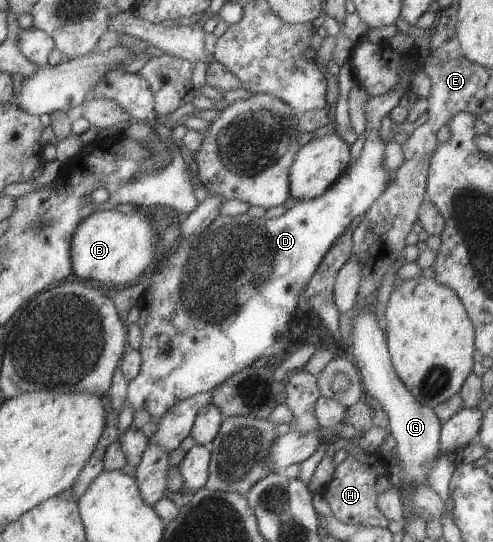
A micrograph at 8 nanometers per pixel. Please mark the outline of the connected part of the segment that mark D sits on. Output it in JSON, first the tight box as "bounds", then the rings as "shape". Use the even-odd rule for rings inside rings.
{"bounds":[125,66,411,420],"shape":[[[401,66],[398,75],[398,83],[389,92],[381,94],[380,96],[367,96],[364,103],[365,118],[371,118],[364,129],[364,142],[359,157],[347,167],[347,171],[341,174],[332,184],[329,189],[325,190],[319,197],[312,200],[299,200],[299,203],[293,205],[290,209],[285,210],[280,216],[275,218],[252,218],[245,213],[237,213],[235,216],[220,216],[218,215],[203,231],[191,235],[189,239],[183,239],[179,243],[179,247],[175,251],[169,253],[169,259],[165,260],[165,265],[157,272],[153,273],[149,287],[138,297],[137,305],[140,307],[140,314],[136,324],[141,330],[141,341],[138,352],[140,353],[140,370],[139,373],[131,379],[127,384],[127,393],[125,399],[127,403],[131,403],[133,413],[136,410],[144,409],[151,415],[151,420],[161,417],[176,401],[188,398],[189,396],[201,393],[210,392],[213,387],[219,385],[226,377],[232,373],[242,370],[244,367],[250,366],[253,361],[260,357],[267,357],[271,359],[274,355],[281,355],[285,352],[287,347],[287,339],[289,339],[289,319],[297,309],[297,301],[299,301],[299,294],[304,289],[307,280],[313,275],[314,269],[317,269],[320,259],[326,252],[326,249],[333,243],[333,240],[345,231],[345,227],[349,225],[350,220],[355,219],[361,213],[365,213],[371,202],[386,188],[390,173],[386,172],[381,167],[381,160],[384,154],[384,145],[378,136],[377,119],[384,116],[391,111],[391,108],[397,104],[401,95],[408,89],[411,74],[406,68]]]}

